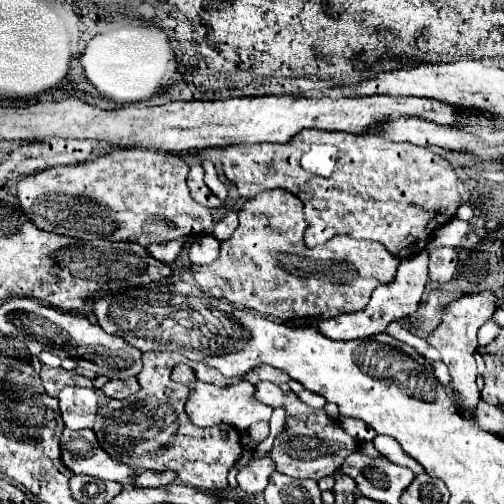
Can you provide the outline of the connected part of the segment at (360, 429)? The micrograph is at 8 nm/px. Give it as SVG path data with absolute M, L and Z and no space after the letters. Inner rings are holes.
M339 418L339 422L341 422L343 430L360 443L373 441L375 436L377 436L377 432L373 428L369 428L363 420L357 420L357 418Z

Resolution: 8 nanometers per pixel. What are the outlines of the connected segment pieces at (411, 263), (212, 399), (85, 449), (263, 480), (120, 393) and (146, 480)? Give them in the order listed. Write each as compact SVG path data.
M421 250L415 256L401 260L401 266L397 270L395 280L391 284L383 284L383 286L376 288L371 295L369 304L365 306L365 310L361 310L357 314L343 314L337 318L321 320L319 330L333 340L357 340L357 338L369 338L373 334L379 334L391 322L413 316L419 308L419 300L421 300L421 294L423 294L425 284L427 284L427 262L429 262L427 250Z
M185 364L177 366L173 370L173 380L175 382L185 382L185 384L191 384L195 390L191 394L191 398L187 400L187 414L191 418L191 422L195 426L201 426L201 428L209 428L209 426L215 426L215 424L231 424L235 426L237 430L245 432L251 424L255 422L261 422L261 420L269 420L271 418L271 412L273 408L271 406L265 406L261 402L255 402L253 398L253 386L251 384L233 384L233 386L227 386L227 388L217 388L217 386L209 386L209 384L203 384L203 382L195 382L193 378L193 370Z
M67 430L61 440L61 458L73 474L87 474L99 480L113 480L119 484L131 484L135 470L111 458L97 442L93 430Z
M269 452L261 458L251 458L247 466L243 466L237 474L237 482L239 488L245 490L247 494L261 494L267 486L267 478L271 474L271 470L275 470L273 460L269 458Z
M136 377L127 379L112 379L107 382L102 391L110 399L127 400L131 395L138 392L140 385Z
M139 472L133 478L133 484L141 488L157 488L157 486L173 484L175 480L177 480L177 474L173 472Z

